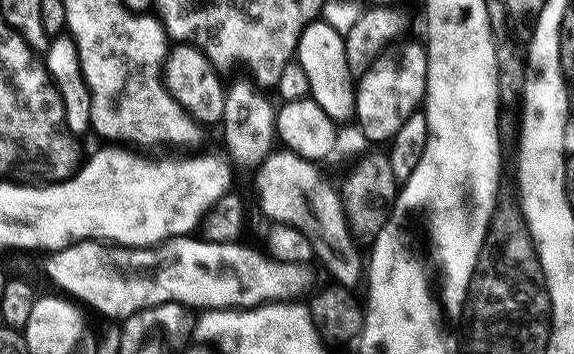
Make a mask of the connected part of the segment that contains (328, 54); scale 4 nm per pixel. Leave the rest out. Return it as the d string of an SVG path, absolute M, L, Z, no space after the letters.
M317 18L302 30L294 59L306 70L306 78L310 78L310 99L318 102L337 125L344 126L347 120L349 123L356 114L356 84L346 62L344 36L324 19Z

